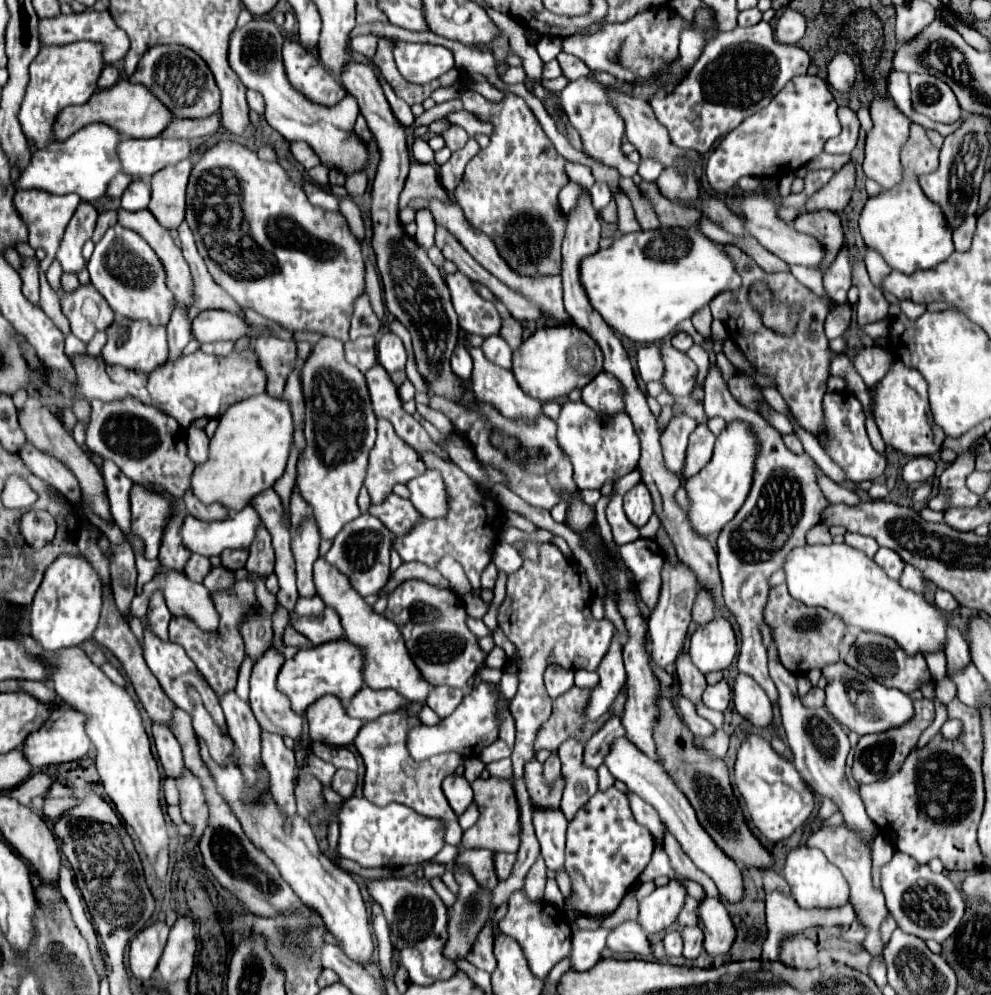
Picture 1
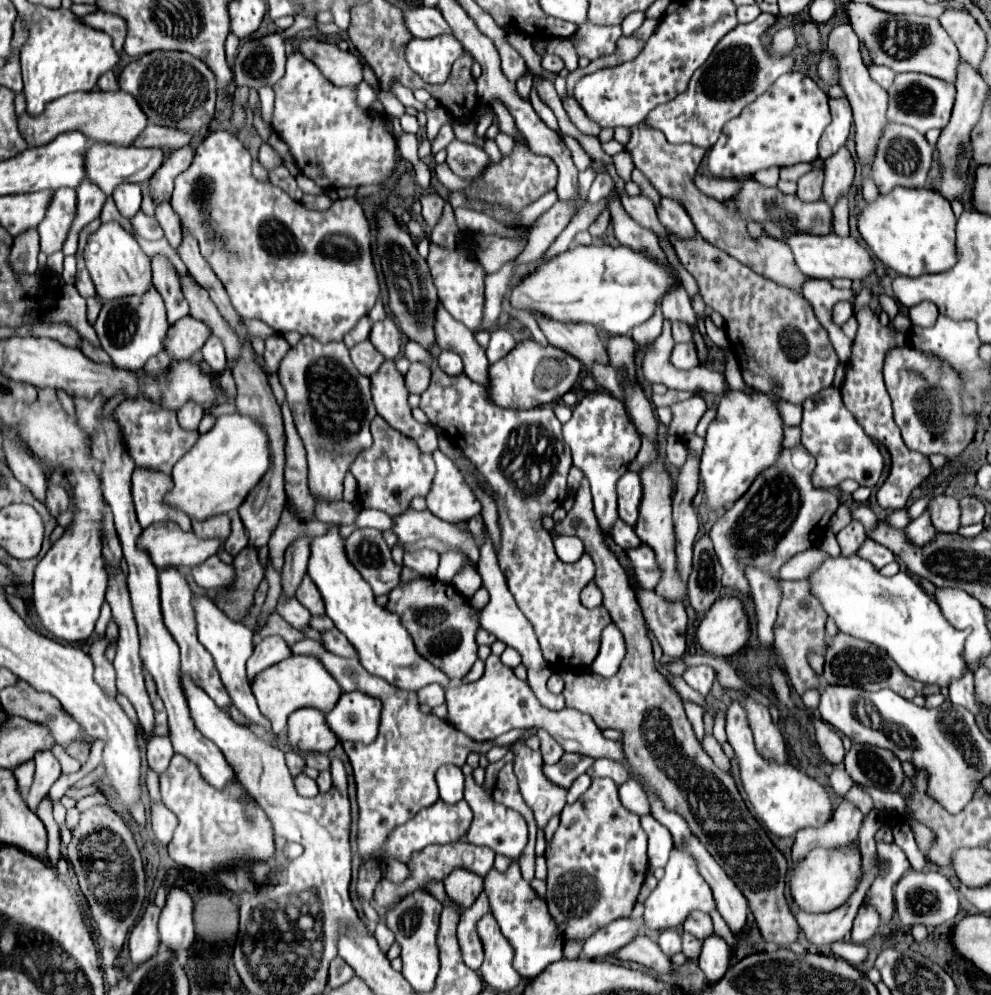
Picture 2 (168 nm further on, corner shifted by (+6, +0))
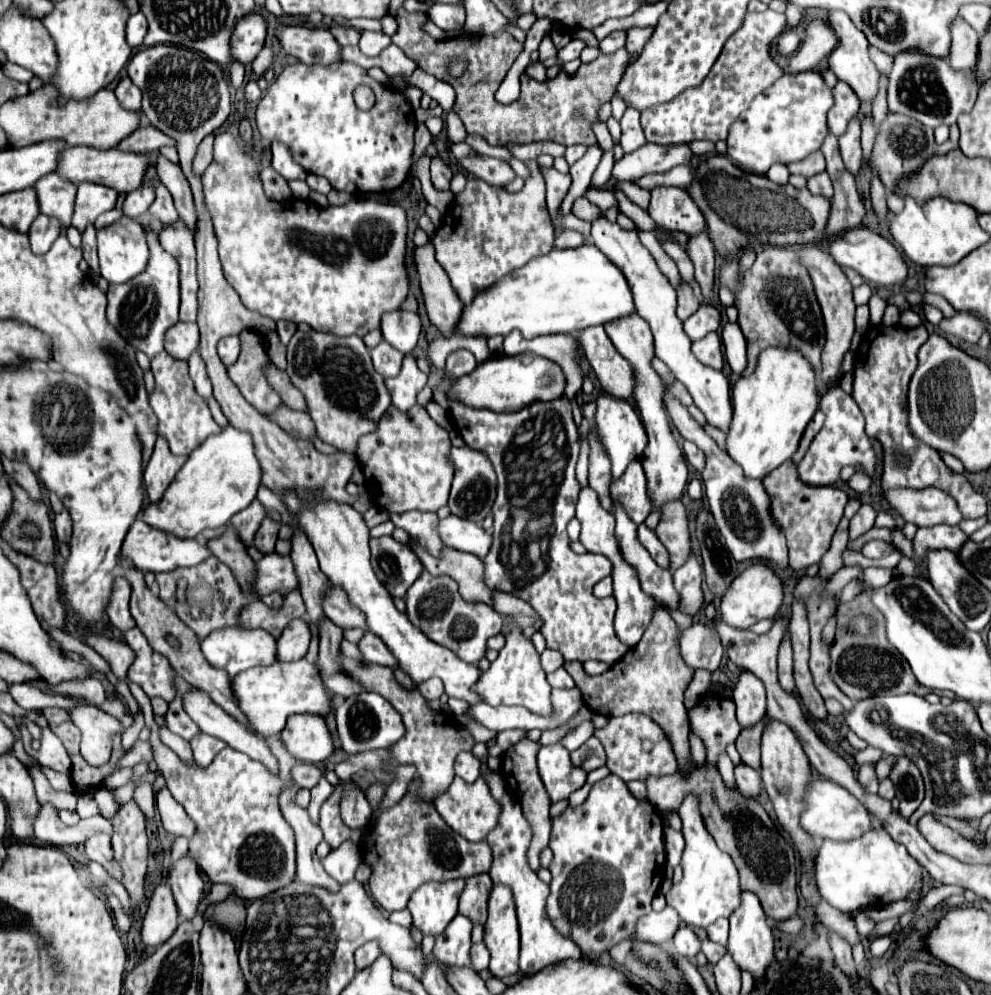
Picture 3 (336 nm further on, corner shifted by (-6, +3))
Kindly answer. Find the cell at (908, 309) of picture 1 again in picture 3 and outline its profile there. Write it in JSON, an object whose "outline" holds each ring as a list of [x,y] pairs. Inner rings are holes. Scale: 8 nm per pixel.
{"outline":[[[906,309],[906,311],[900,313],[900,325],[902,327],[920,327],[922,325],[922,319],[912,309]]]}

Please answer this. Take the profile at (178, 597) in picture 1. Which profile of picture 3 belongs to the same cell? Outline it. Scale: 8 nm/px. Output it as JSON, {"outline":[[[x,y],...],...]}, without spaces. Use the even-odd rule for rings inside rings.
{"outline":[[[240,625],[234,627],[222,627],[212,631],[208,637],[204,637],[200,641],[202,653],[208,659],[208,663],[216,669],[224,669],[232,679],[246,671],[248,667],[256,667],[256,665],[272,665],[276,663],[276,639],[266,633],[264,629],[246,629]]]}

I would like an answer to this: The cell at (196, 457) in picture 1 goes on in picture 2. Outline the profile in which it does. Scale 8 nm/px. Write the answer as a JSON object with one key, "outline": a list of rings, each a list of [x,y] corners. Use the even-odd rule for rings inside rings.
{"outline":[[[188,400],[188,404],[184,404],[184,408],[180,408],[180,412],[178,412],[178,422],[186,430],[196,430],[202,416],[204,416],[204,408],[200,408],[200,404],[192,404],[192,400]]]}

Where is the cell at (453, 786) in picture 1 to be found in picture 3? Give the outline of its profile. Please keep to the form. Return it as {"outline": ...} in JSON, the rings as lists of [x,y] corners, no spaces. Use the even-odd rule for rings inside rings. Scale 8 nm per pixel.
{"outline":[[[460,753],[456,757],[456,775],[462,777],[466,783],[474,783],[480,777],[480,761],[472,753]]]}

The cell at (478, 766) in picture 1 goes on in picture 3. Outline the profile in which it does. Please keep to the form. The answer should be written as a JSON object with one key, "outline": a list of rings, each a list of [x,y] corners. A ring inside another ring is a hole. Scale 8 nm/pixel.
{"outline":[[[482,761],[482,767],[480,767],[480,775],[486,781],[486,785],[490,787],[492,797],[502,807],[502,813],[498,817],[496,827],[486,837],[486,841],[490,843],[492,851],[494,851],[494,863],[492,863],[492,869],[488,873],[490,873],[492,881],[496,885],[510,887],[512,895],[514,895],[518,925],[520,925],[520,971],[524,971],[526,975],[534,975],[540,969],[544,969],[546,965],[552,965],[556,961],[570,959],[570,957],[580,957],[578,945],[570,937],[564,937],[562,933],[558,933],[554,929],[552,921],[548,919],[546,899],[548,899],[550,887],[544,881],[540,881],[538,875],[528,865],[526,851],[530,847],[530,841],[532,841],[534,833],[532,833],[530,821],[526,819],[526,815],[520,807],[520,801],[516,801],[516,797],[512,797],[512,789],[508,789],[508,783],[498,773],[490,771],[484,761]]]}

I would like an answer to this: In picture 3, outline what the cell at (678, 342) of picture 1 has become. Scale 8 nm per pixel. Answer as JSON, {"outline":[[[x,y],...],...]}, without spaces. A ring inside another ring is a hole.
{"outline":[[[704,305],[690,319],[684,321],[684,331],[692,341],[696,341],[716,331],[718,325],[720,325],[720,311],[712,305]]]}

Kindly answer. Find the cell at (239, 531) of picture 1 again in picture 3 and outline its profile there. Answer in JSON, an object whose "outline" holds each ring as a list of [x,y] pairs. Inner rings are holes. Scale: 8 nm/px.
{"outline":[[[136,519],[134,525],[130,527],[126,539],[124,539],[122,555],[128,557],[134,563],[134,567],[138,567],[142,571],[162,573],[162,571],[172,571],[172,569],[178,569],[178,567],[194,567],[194,565],[206,561],[212,553],[198,539],[182,539],[182,537],[176,537],[172,533],[166,533],[166,531],[160,531],[160,529],[152,529],[142,519]]]}

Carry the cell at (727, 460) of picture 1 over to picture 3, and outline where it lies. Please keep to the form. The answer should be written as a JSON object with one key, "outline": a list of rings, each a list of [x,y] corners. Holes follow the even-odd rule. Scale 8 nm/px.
{"outline":[[[764,349],[760,353],[758,369],[752,377],[740,377],[732,387],[732,423],[726,433],[726,453],[738,463],[748,479],[762,479],[772,473],[778,465],[792,459],[798,449],[800,437],[818,409],[818,389],[816,389],[816,375],[812,373],[808,361],[800,357],[800,353],[790,349]]]}

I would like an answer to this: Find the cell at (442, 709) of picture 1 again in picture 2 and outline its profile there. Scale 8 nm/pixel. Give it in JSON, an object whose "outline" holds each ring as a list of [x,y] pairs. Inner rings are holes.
{"outline":[[[430,684],[426,688],[420,688],[416,694],[418,694],[418,702],[426,704],[430,708],[440,706],[444,702],[444,688],[438,684]]]}

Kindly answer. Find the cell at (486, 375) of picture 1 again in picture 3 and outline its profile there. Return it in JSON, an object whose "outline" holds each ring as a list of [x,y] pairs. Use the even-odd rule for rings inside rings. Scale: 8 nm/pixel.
{"outline":[[[432,243],[416,247],[414,263],[420,277],[420,289],[424,295],[424,305],[430,321],[440,329],[444,337],[456,333],[456,325],[462,317],[464,303],[458,299],[456,291],[450,285],[450,279],[442,265],[434,259]]]}

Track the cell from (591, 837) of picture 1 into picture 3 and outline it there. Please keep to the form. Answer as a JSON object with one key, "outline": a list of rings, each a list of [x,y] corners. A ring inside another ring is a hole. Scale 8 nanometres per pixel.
{"outline":[[[608,775],[598,781],[588,799],[578,807],[568,807],[560,817],[552,821],[550,849],[554,859],[550,863],[552,883],[546,911],[556,929],[576,941],[576,945],[590,955],[608,951],[618,941],[630,937],[636,921],[650,913],[650,901],[660,891],[664,875],[664,825],[652,803],[636,801],[626,783]]]}

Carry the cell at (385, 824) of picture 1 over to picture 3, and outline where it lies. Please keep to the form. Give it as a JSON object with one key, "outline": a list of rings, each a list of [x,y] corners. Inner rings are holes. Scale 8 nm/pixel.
{"outline":[[[456,777],[448,787],[448,791],[436,799],[436,811],[464,839],[484,841],[488,835],[488,829],[492,829],[492,825],[496,825],[498,821],[500,805],[496,805],[492,795],[488,793],[488,785],[482,779],[476,779],[472,785],[464,785],[464,781]]]}

